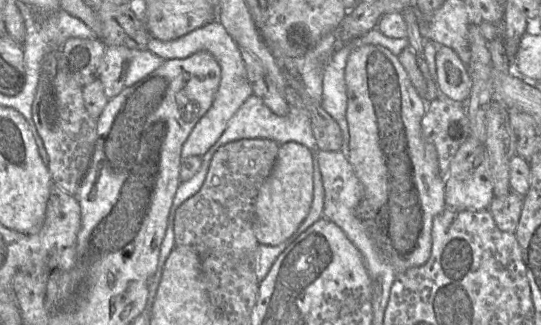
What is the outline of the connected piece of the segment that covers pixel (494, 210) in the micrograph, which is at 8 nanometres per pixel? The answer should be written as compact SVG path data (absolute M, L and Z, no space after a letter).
M512 191L500 197L493 197L489 209L496 226L505 232L515 233L523 205L523 197Z

